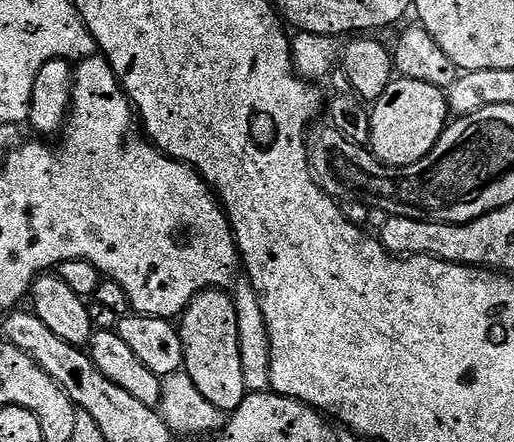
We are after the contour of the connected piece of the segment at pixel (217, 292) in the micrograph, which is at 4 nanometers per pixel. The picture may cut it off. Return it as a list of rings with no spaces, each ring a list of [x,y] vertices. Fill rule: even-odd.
[[[207,289],[199,292],[180,317],[179,337],[182,340],[183,370],[193,379],[193,384],[202,395],[224,414],[235,411],[249,394],[245,382],[243,360],[240,358],[239,313],[230,293],[222,289]]]

